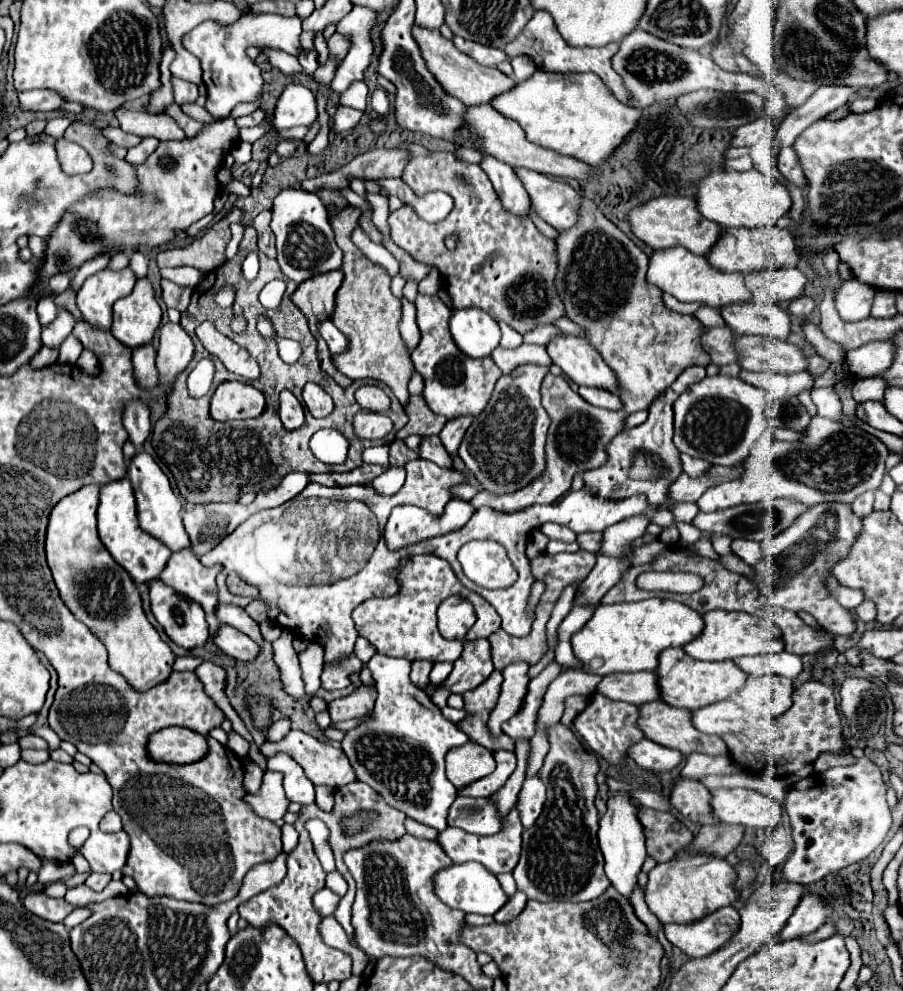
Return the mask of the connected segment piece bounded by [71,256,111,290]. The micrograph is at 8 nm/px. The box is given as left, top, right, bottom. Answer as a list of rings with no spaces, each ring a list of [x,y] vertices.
[[[97,256],[97,258],[93,258],[93,260],[89,260],[89,262],[85,262],[79,270],[77,270],[77,274],[71,278],[71,286],[75,288],[75,290],[79,290],[81,288],[81,284],[91,276],[91,274],[95,274],[95,272],[99,272],[99,270],[103,270],[107,264],[109,264],[109,260],[111,260],[111,256]]]

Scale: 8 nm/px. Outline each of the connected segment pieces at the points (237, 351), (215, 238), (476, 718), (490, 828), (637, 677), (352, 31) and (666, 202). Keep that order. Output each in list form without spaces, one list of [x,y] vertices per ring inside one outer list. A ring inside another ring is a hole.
[[[203,322],[197,326],[197,338],[209,350],[209,354],[217,356],[229,372],[243,376],[245,380],[259,378],[259,364],[251,358],[251,354],[235,344],[231,338],[221,334],[211,322]]]
[[[235,208],[227,218],[215,222],[201,238],[193,240],[193,244],[185,248],[171,248],[163,250],[157,256],[157,266],[193,266],[201,272],[209,272],[225,262],[225,246],[231,240],[229,224],[241,222],[241,212]],[[167,254],[167,256],[165,256]]]
[[[493,670],[489,680],[481,682],[477,688],[469,690],[463,694],[463,702],[465,702],[465,710],[469,714],[469,726],[461,728],[461,732],[465,732],[469,736],[471,742],[477,742],[481,746],[485,746],[487,750],[495,752],[495,750],[513,750],[513,740],[503,734],[503,736],[493,736],[487,730],[487,720],[491,710],[497,704],[499,692],[501,692],[501,682],[503,682],[503,674],[499,670]]]
[[[457,798],[449,808],[449,826],[461,828],[469,834],[489,836],[505,826],[505,818],[489,798]]]
[[[627,672],[627,674],[609,674],[601,680],[597,686],[597,692],[601,692],[607,698],[623,700],[631,704],[645,704],[659,700],[659,684],[657,684],[655,672]]]
[[[355,6],[345,20],[337,24],[337,32],[349,36],[351,48],[347,56],[343,58],[341,66],[335,72],[330,88],[334,92],[345,91],[351,82],[361,80],[367,66],[371,64],[371,58],[375,54],[375,44],[373,44],[373,32],[381,28],[379,22],[379,12],[363,6]]]
[[[687,196],[653,198],[645,206],[633,208],[633,212],[629,212],[629,222],[631,222],[633,234],[639,240],[643,240],[647,246],[651,246],[653,250],[685,246],[687,250],[691,250],[693,254],[699,254],[699,256],[707,256],[723,234],[721,224],[703,218],[697,210],[695,198],[687,198]]]

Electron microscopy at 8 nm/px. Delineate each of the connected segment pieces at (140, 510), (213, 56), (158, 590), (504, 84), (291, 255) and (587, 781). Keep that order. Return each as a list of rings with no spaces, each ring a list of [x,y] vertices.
[[[139,452],[133,456],[129,468],[127,468],[127,476],[133,484],[135,490],[135,498],[137,498],[137,518],[139,518],[139,526],[151,534],[153,538],[161,540],[171,552],[181,552],[181,550],[193,550],[189,536],[183,528],[181,522],[181,502],[179,498],[173,494],[169,478],[163,474],[163,470],[157,466],[157,462],[147,454],[147,452]]]
[[[243,14],[237,24],[221,26],[217,22],[203,22],[195,26],[191,32],[183,36],[183,46],[195,54],[201,60],[203,68],[203,80],[207,84],[207,102],[205,108],[211,112],[215,120],[223,120],[229,116],[229,112],[239,102],[255,102],[263,92],[263,78],[261,68],[253,64],[253,60],[247,56],[247,48],[270,47],[282,50],[288,54],[299,54],[301,44],[301,20],[299,18],[283,18],[279,14],[261,14],[253,16]]]
[[[159,580],[151,582],[151,610],[157,622],[163,626],[165,634],[181,648],[193,650],[201,648],[209,638],[209,628],[205,624],[205,612],[197,604],[189,604],[185,598],[177,596],[171,588],[165,588]]]
[[[413,26],[413,36],[415,36],[417,44],[421,44],[421,54],[425,56],[429,70],[437,76],[437,80],[445,88],[445,92],[451,92],[451,96],[457,96],[467,106],[489,104],[495,96],[511,90],[517,84],[515,80],[511,80],[509,76],[505,76],[497,68],[479,66],[471,56],[465,56],[461,50],[457,50],[451,40],[443,38],[439,34],[439,30],[427,30],[421,26]]]
[[[299,188],[281,190],[279,196],[273,200],[271,230],[277,238],[277,242],[275,242],[277,262],[281,266],[281,272],[289,280],[301,284],[317,274],[325,274],[325,272],[333,272],[333,270],[341,268],[343,252],[335,244],[327,208],[319,200],[317,194],[301,192]]]
[[[563,724],[549,730],[549,742],[551,750],[541,768],[541,778],[547,786],[547,802],[535,824],[529,830],[523,830],[521,860],[513,870],[513,878],[517,882],[517,890],[525,892],[531,900],[595,900],[611,886],[603,872],[603,854],[597,844],[597,756],[585,750],[575,732]]]

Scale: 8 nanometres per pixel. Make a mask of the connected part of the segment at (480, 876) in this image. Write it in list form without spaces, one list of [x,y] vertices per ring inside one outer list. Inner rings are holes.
[[[473,862],[453,864],[451,868],[437,872],[435,892],[451,908],[457,908],[463,912],[473,912],[473,914],[489,914],[489,916],[493,916],[497,910],[501,910],[505,906],[505,902],[509,900],[501,888],[497,876],[493,876],[489,870],[485,870],[483,864],[473,864]]]

